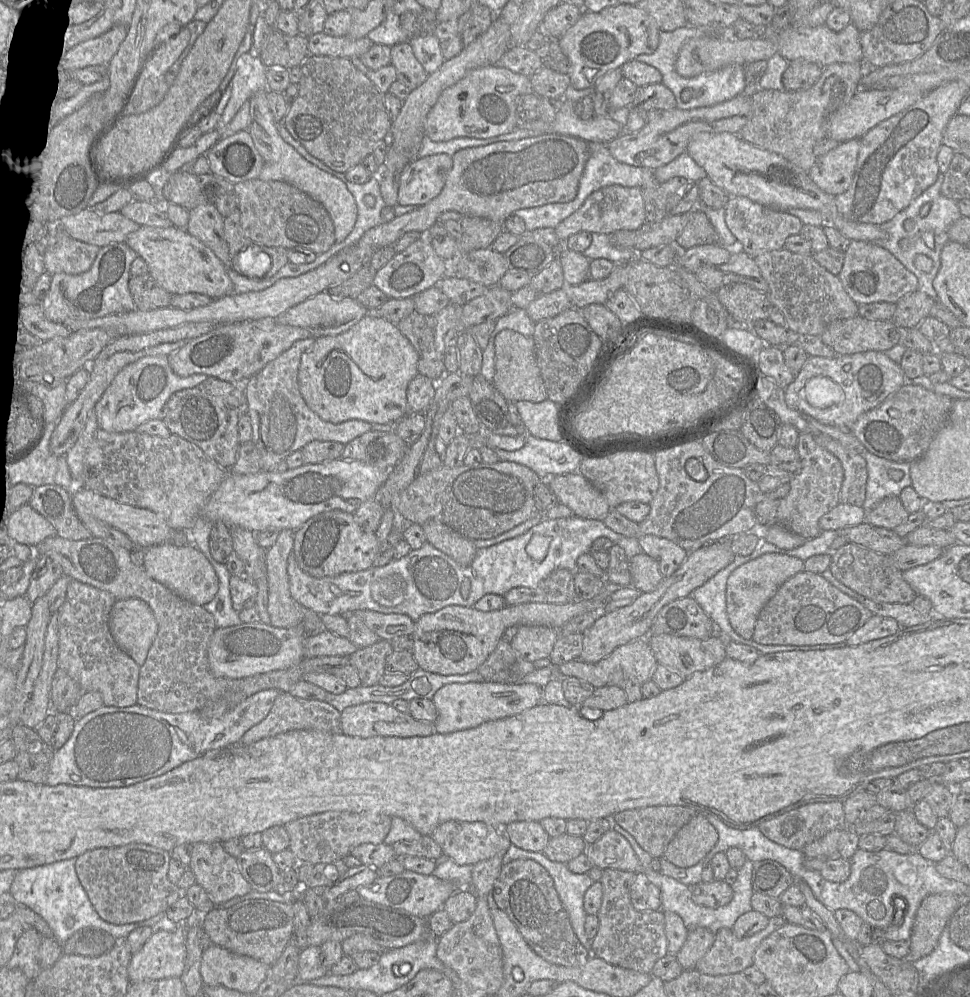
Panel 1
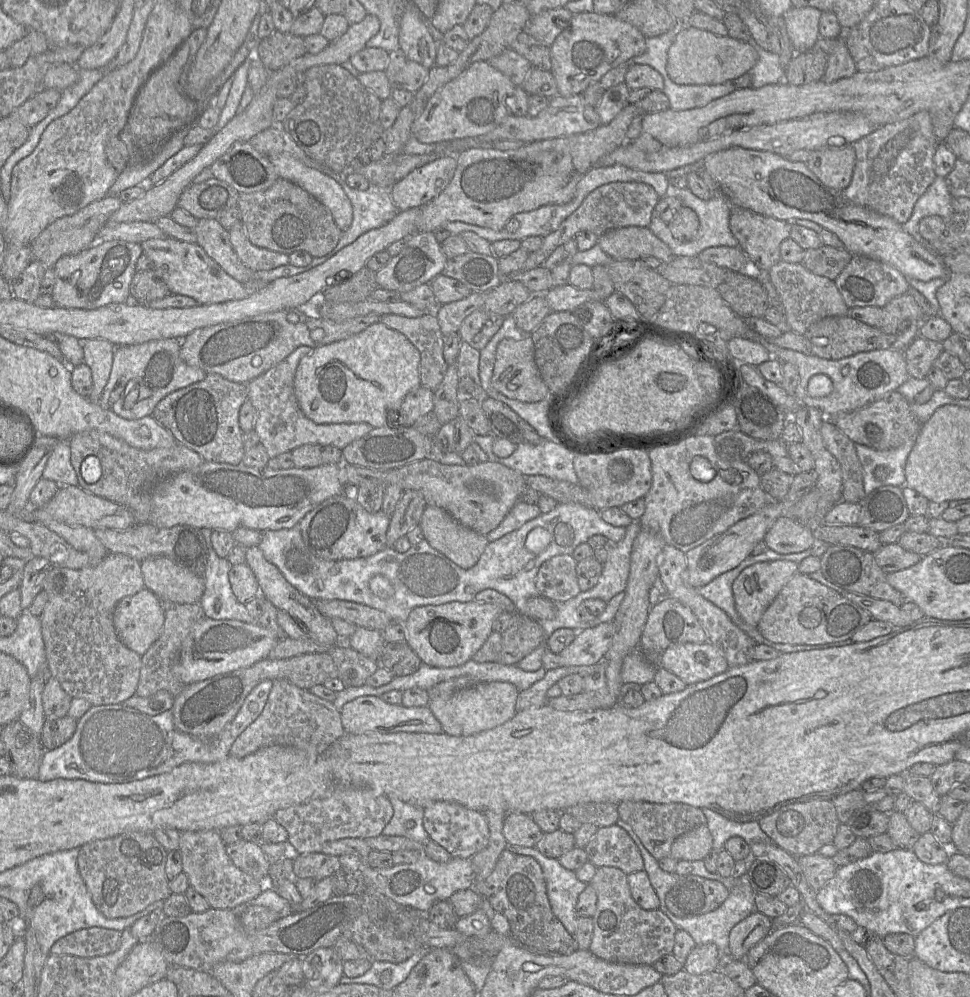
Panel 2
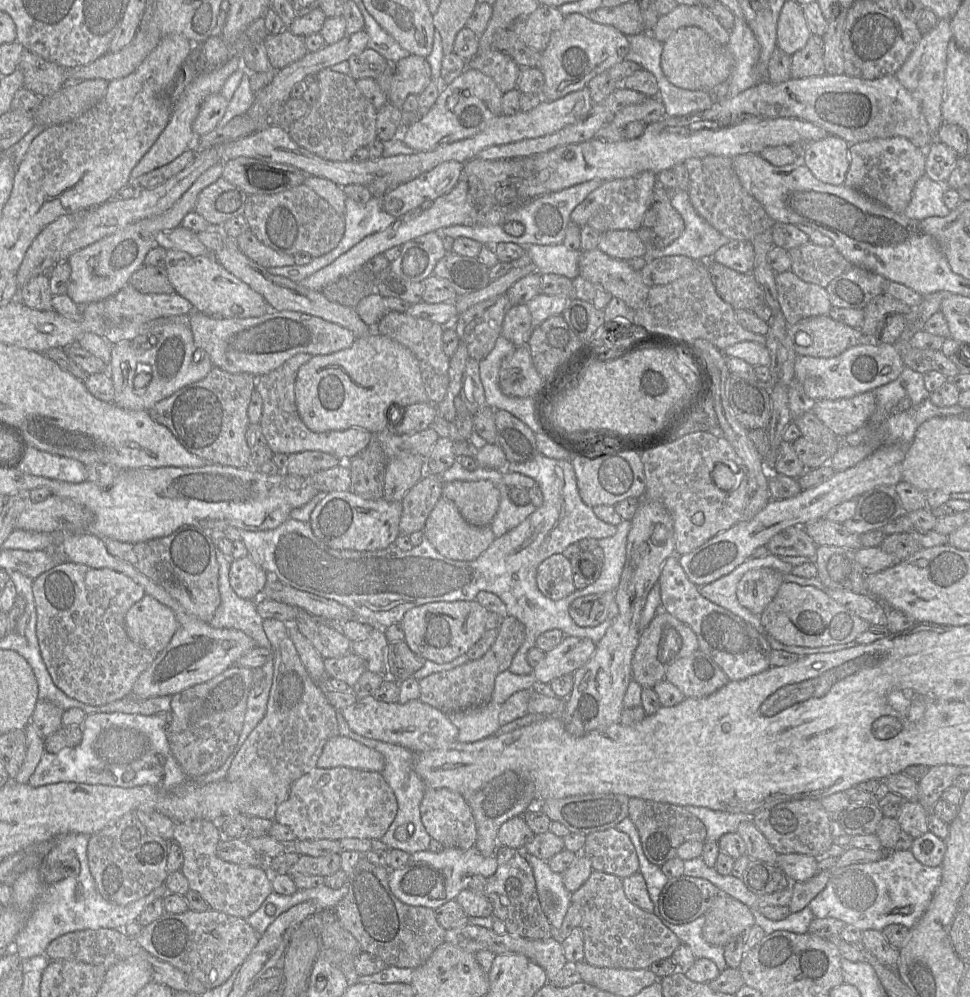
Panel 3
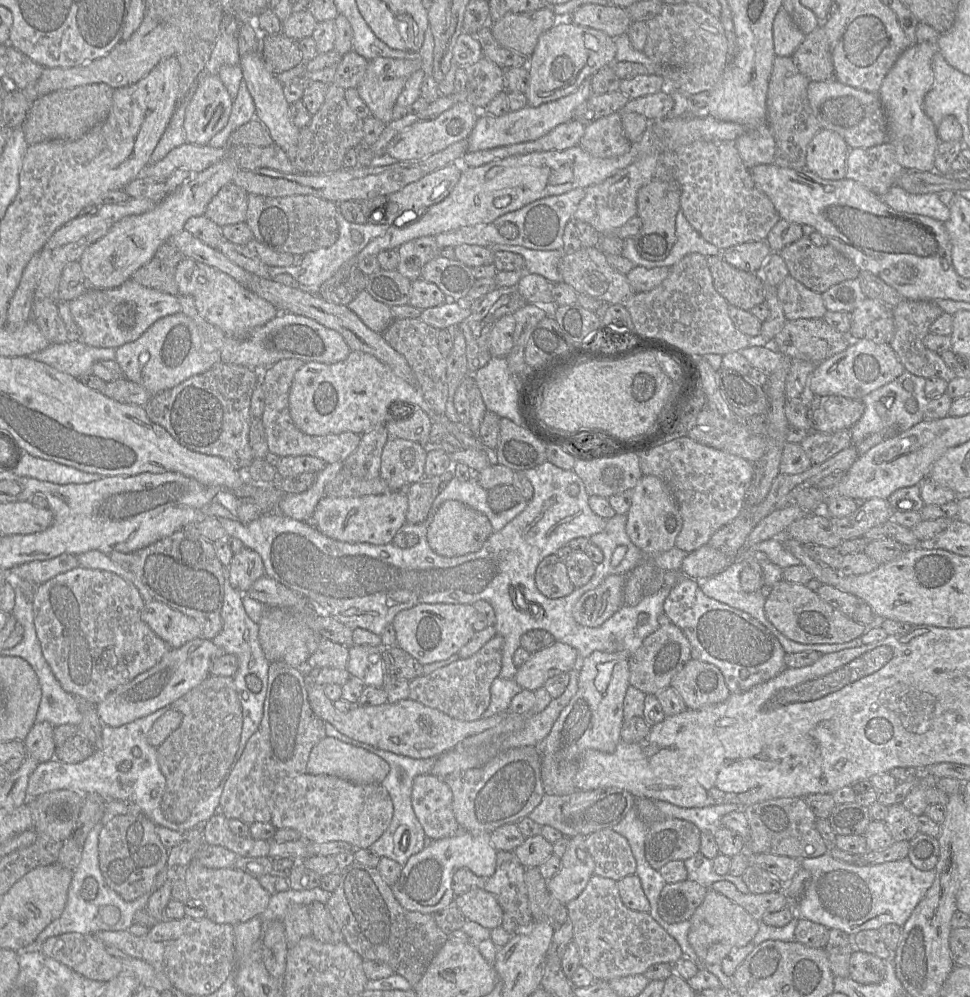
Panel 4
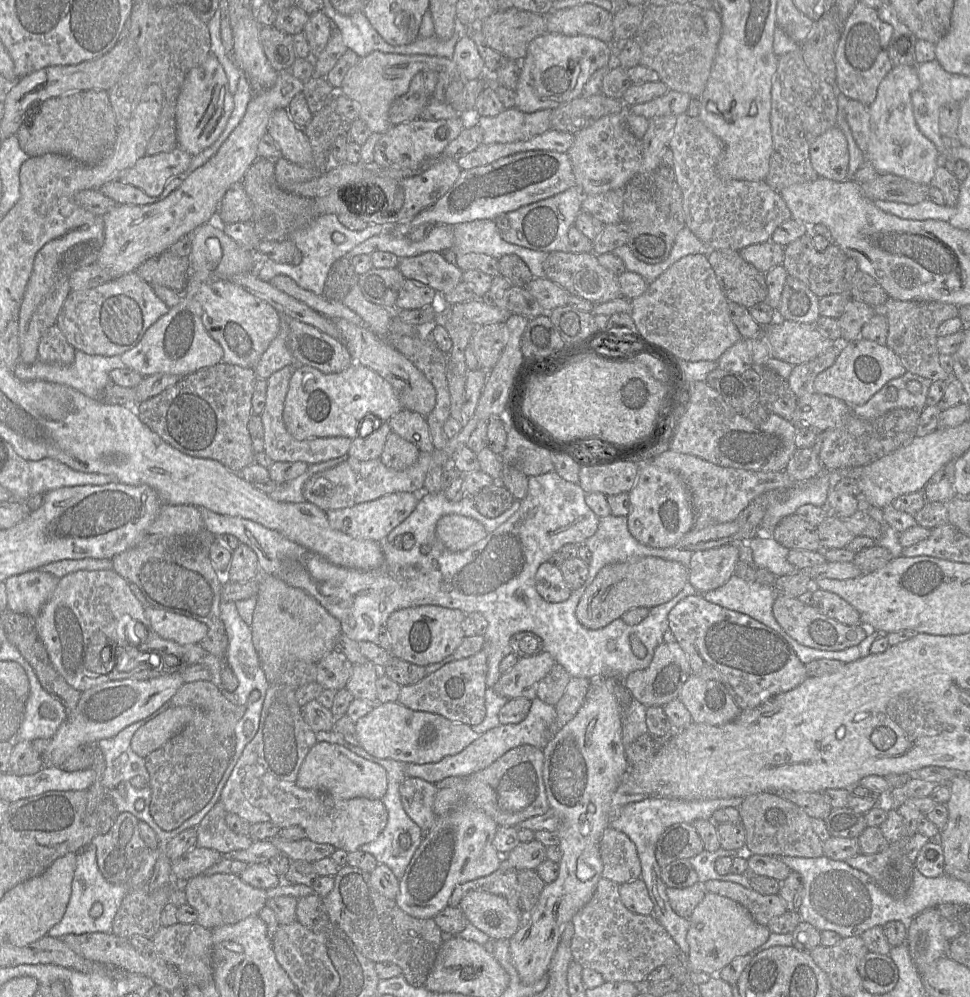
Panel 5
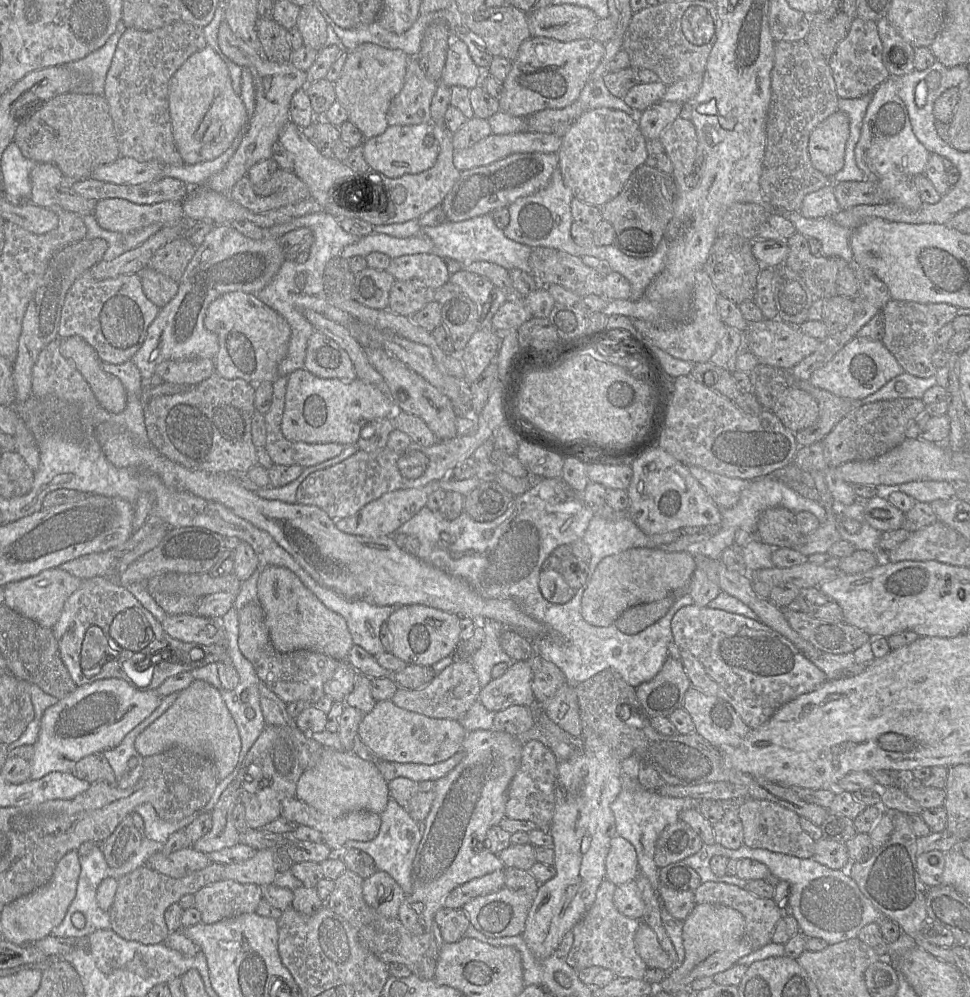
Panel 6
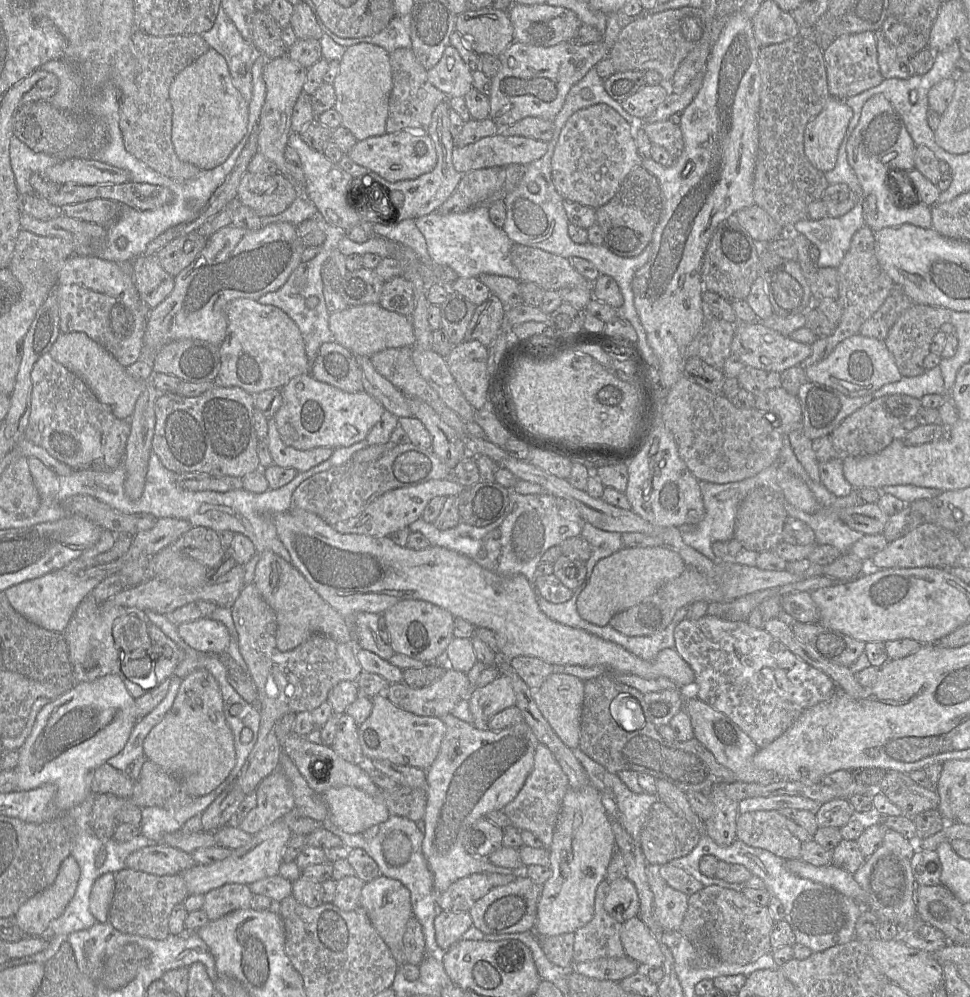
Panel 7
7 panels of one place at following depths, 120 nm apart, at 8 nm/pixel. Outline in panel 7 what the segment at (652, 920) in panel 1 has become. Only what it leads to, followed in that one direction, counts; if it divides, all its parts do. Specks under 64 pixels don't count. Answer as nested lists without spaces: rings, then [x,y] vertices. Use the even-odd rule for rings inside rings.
[[[603,880],[597,886],[594,916],[574,933],[574,964],[602,958],[626,957],[620,937],[623,924],[613,918],[604,908],[609,884],[608,880]]]

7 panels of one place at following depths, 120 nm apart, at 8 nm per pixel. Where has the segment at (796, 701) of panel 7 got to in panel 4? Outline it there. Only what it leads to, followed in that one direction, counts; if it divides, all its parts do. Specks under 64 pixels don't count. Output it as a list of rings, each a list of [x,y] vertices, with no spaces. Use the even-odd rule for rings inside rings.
[[[679,579],[664,602],[664,614],[689,640],[691,658],[718,667],[731,694],[747,692],[787,668],[784,648],[765,626],[749,614],[705,596],[696,580]]]

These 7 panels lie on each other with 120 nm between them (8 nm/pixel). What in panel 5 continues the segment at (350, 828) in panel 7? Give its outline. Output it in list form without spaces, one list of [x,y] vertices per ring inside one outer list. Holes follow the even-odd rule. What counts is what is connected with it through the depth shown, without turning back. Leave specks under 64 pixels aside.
[[[317,742],[308,752],[296,780],[304,789],[319,790],[339,799],[365,797],[382,799],[387,791],[387,771],[381,765],[366,760],[335,743]]]

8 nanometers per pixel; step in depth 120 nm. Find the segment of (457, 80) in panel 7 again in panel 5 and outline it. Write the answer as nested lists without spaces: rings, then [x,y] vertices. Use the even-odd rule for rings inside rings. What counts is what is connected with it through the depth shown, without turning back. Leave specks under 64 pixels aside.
[[[466,35],[456,43],[452,60],[456,63],[464,81],[484,77],[487,74],[485,63],[475,42]]]

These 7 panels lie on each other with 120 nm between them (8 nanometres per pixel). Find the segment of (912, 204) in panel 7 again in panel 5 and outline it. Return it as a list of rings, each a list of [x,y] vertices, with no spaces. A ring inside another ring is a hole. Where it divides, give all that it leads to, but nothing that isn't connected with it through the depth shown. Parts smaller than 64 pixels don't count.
[[[917,65],[894,66],[880,82],[874,102],[869,105],[870,133],[866,159],[872,164],[878,175],[893,174],[906,178],[912,182],[930,185],[938,165],[944,165],[945,156],[941,156],[935,145],[919,130],[912,105],[912,94],[920,87]]]

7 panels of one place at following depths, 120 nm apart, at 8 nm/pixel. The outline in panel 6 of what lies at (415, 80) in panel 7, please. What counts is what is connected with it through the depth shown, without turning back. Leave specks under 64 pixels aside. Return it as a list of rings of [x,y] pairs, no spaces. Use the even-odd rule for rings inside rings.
[[[409,57],[401,91],[387,112],[389,126],[418,125],[431,122],[430,106],[438,82],[429,80],[416,57]]]

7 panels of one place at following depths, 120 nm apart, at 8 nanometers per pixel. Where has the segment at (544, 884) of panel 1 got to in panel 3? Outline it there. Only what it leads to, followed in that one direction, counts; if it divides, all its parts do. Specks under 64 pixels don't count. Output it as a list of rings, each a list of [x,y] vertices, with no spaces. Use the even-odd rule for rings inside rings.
[[[499,846],[495,856],[498,864],[496,872],[490,877],[465,876],[464,887],[484,895],[491,901],[493,905],[492,915],[505,924],[508,934],[532,940],[551,938],[553,926],[542,910],[530,863],[519,854],[517,849],[507,846]]]

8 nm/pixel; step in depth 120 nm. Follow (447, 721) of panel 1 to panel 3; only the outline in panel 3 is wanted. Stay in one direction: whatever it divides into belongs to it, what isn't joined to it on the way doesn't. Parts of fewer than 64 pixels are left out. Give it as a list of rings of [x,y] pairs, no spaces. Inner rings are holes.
[[[491,701],[480,707],[447,714],[458,730],[456,740],[471,743],[495,735],[501,727],[501,706]]]

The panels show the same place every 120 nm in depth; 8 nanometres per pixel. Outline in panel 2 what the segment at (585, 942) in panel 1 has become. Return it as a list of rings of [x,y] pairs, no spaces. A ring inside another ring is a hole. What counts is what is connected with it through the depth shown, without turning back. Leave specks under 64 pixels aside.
[[[508,847],[511,852],[534,858],[542,868],[546,881],[547,895],[554,915],[573,936],[578,928],[576,904],[587,883],[580,881],[575,871],[567,870],[558,859],[547,858],[535,847]]]

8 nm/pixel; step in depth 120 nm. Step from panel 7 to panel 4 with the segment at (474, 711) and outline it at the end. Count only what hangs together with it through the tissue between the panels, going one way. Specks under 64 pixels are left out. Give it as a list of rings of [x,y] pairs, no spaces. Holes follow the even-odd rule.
[[[555,642],[550,647],[532,654],[527,662],[517,668],[514,681],[522,690],[535,692],[542,688],[548,679],[578,669],[579,663],[580,658],[574,648]]]

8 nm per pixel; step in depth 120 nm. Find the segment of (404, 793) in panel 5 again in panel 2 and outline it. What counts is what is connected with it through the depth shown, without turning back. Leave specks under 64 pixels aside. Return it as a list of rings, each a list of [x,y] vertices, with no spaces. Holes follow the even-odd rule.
[[[435,801],[423,808],[423,826],[430,840],[443,847],[452,857],[471,859],[487,847],[490,830],[483,812],[468,809],[451,801]]]

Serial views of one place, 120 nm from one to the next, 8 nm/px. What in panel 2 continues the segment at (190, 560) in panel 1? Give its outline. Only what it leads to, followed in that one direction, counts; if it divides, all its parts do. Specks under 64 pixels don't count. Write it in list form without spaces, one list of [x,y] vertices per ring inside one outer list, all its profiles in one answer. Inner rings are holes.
[[[164,556],[148,557],[141,561],[145,588],[160,600],[178,604],[199,603],[204,591],[203,577]]]

